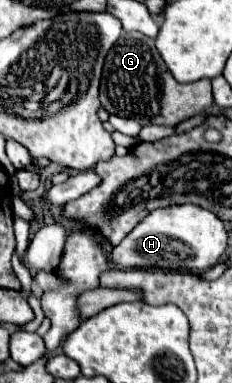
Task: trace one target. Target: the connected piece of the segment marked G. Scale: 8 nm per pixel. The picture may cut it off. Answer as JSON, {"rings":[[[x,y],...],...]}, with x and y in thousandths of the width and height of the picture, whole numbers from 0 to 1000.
{"rings":[[[526,86],[457,144],[431,217],[431,269],[466,295],[595,311],[603,326],[750,332],[776,316],[914,279],[922,253],[905,238],[905,206],[862,206],[802,222],[767,217],[733,196],[707,154],[681,144],[664,102],[612,86]]]}

